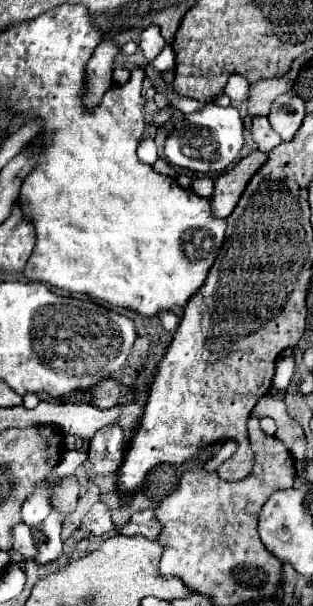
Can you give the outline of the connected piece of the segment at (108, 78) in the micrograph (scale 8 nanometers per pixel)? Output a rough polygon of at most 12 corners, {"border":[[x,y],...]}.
{"border":[[98,44],[86,64],[88,106],[114,84],[112,70],[120,46]]}

